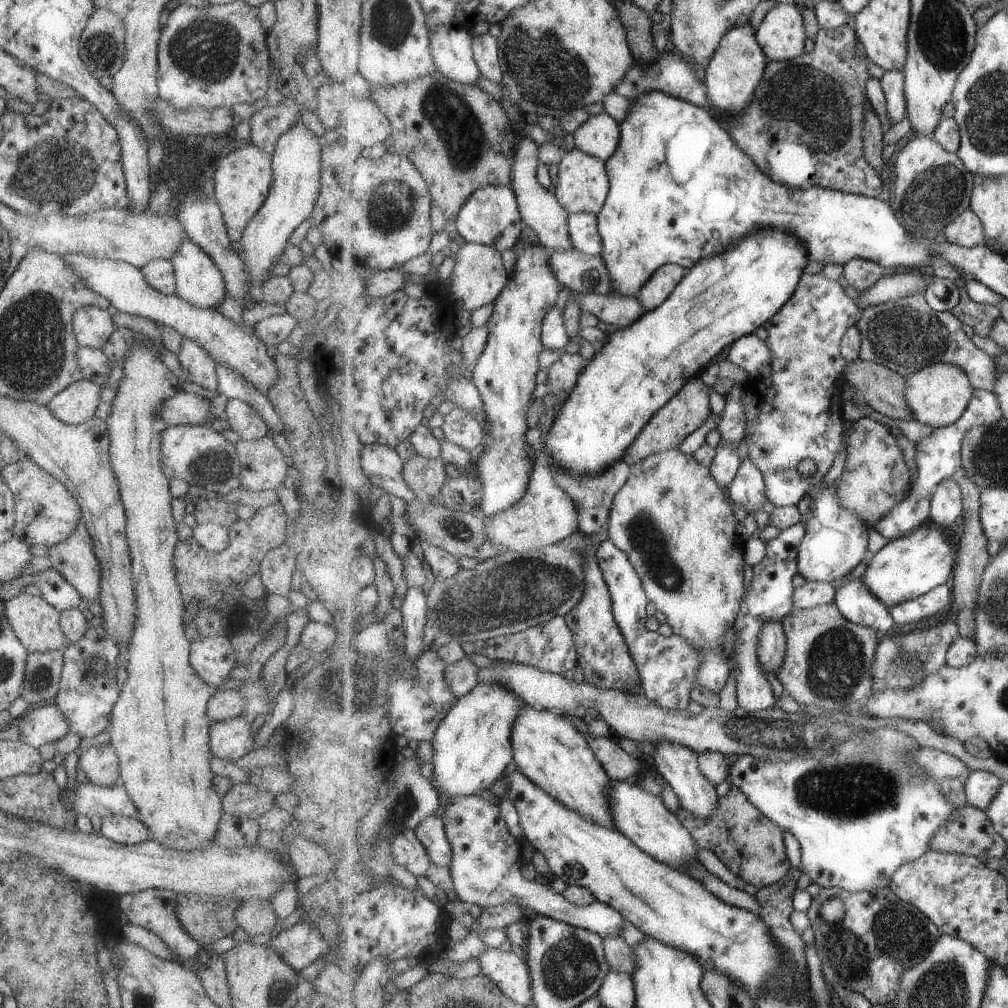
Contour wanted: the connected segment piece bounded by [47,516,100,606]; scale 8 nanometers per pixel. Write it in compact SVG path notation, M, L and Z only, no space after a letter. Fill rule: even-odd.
M80 516L80 522L79 525L76 527L76 530L73 530L73 533L67 538L67 541L55 544L54 546L51 546L48 548L48 554L47 557L50 561L50 566L56 571L61 574L61 577L79 594L79 597L82 601L82 606L84 606L86 603L93 602L95 600L99 599L99 584L100 584L100 567L99 562L97 561L97 558L95 557L94 551L93 551L93 542L91 541L91 538L89 537L89 534L87 533L86 527L84 526L84 523L81 521Z

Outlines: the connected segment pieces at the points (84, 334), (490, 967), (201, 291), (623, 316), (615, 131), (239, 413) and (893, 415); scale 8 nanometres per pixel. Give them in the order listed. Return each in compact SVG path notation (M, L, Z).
M86 305L72 314L71 329L78 346L99 349L115 327L105 308Z
M486 946L479 957L482 974L497 983L506 997L524 1006L533 1006L532 973L524 955Z
M184 237L170 259L174 275L175 295L189 304L203 309L216 309L225 296L221 272L211 258L188 237Z
M573 291L571 295L578 296L582 310L593 314L603 323L617 326L618 329L632 326L648 312L635 295L627 297L616 293L603 295L595 292L583 295Z
M604 113L591 116L590 120L573 135L576 149L606 162L617 153L622 140L623 129L613 116Z
M228 399L224 414L231 429L239 435L240 440L261 439L267 434L266 423L247 404L236 399Z
M860 360L849 363L846 379L864 398L868 406L892 420L912 420L914 415L906 400L905 376L879 365Z

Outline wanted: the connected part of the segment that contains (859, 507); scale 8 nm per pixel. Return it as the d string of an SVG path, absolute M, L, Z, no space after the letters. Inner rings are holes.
M871 418L854 422L847 440L848 458L843 474L836 480L838 498L843 507L853 510L869 528L874 528L899 505L911 488L909 466L889 428Z

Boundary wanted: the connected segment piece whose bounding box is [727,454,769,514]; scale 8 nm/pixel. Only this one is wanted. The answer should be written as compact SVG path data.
M749 454L743 460L734 482L727 488L727 494L731 502L743 506L747 514L755 514L769 504L763 472Z

